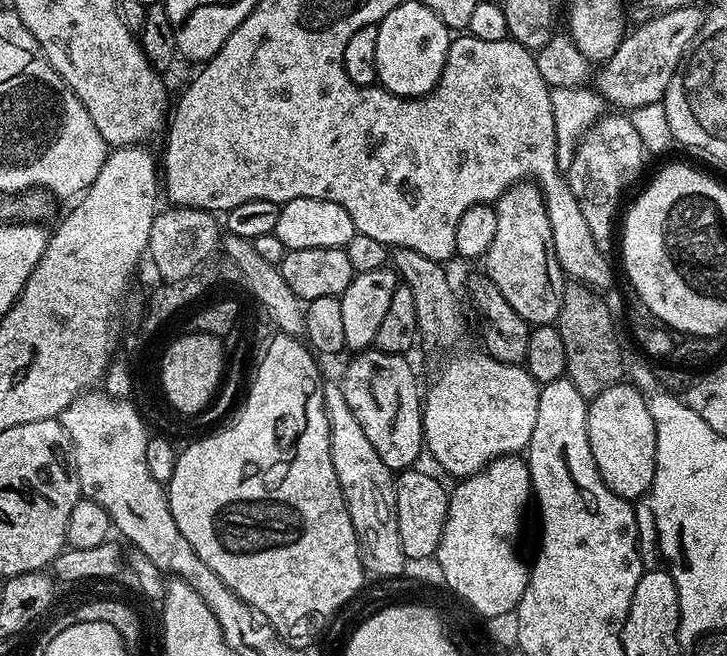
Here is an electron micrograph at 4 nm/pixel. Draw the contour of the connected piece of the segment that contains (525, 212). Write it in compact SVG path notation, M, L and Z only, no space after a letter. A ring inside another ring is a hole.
M521 182L510 186L494 204L498 214L498 227L490 250L482 258L483 271L502 290L502 298L510 302L529 324L556 324L564 297L566 277L560 269L558 254L554 250L554 234L550 214L538 185Z

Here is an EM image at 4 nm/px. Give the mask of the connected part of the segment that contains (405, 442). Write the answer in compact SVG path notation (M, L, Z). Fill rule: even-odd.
M375 346L357 351L353 356L356 357L344 368L342 387L350 410L354 410L354 418L358 418L358 423L361 424L366 438L370 438L370 446L374 446L374 450L378 450L378 458L382 458L382 462L386 462L386 466L392 469L393 473L399 474L411 469L415 465L412 463L419 458L420 452L422 456L426 448L421 385L416 385L416 376L412 373L412 368L407 364L404 356L382 352Z

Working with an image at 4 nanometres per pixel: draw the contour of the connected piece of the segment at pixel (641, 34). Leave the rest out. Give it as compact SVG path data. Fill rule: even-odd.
M686 6L670 10L633 27L625 35L618 50L614 50L612 57L599 65L594 76L596 92L609 105L617 104L620 107L617 109L620 110L633 110L647 104L661 103L670 86L670 78L674 78L684 61L684 55L692 47L692 39L698 34L698 30L702 30L706 16L700 11L697 6Z

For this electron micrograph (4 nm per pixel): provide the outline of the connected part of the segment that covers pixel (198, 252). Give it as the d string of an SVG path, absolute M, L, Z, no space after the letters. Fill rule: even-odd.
M168 206L168 209L157 211L150 226L147 259L152 259L161 281L167 283L182 282L188 272L198 270L207 259L214 256L222 240L222 228L216 225L217 217L200 208L181 208ZM216 248L216 250L215 250Z

